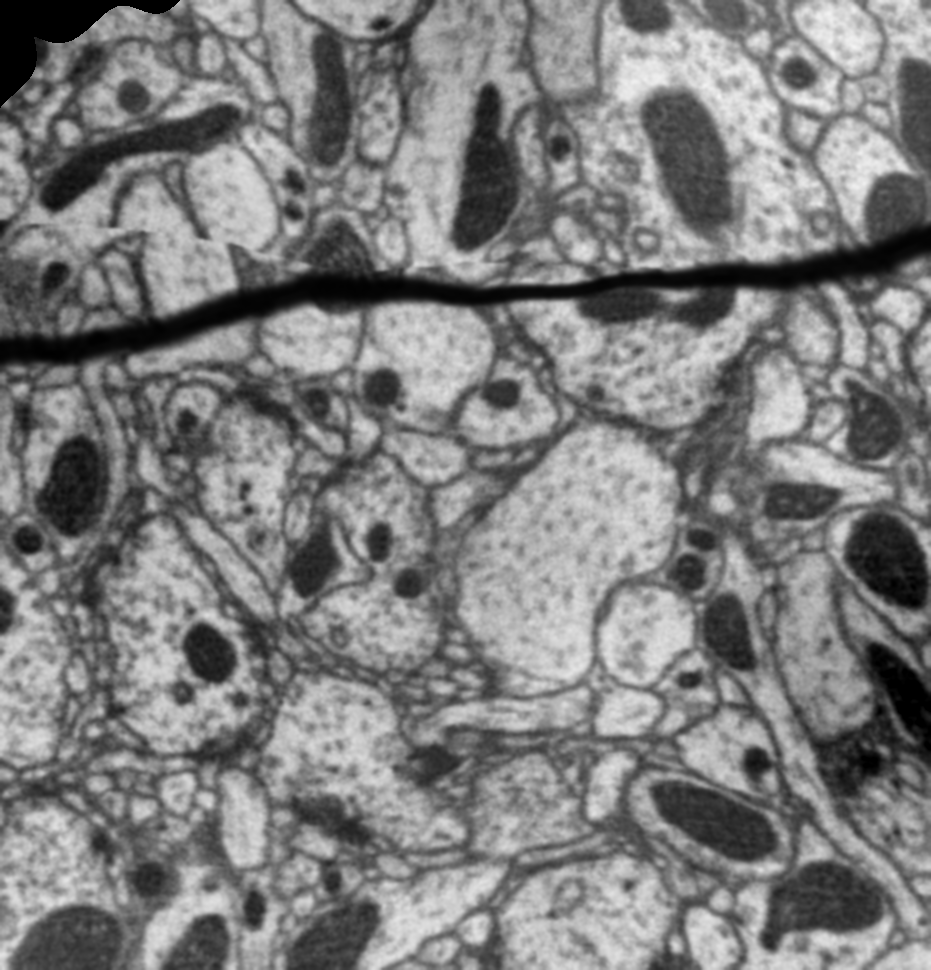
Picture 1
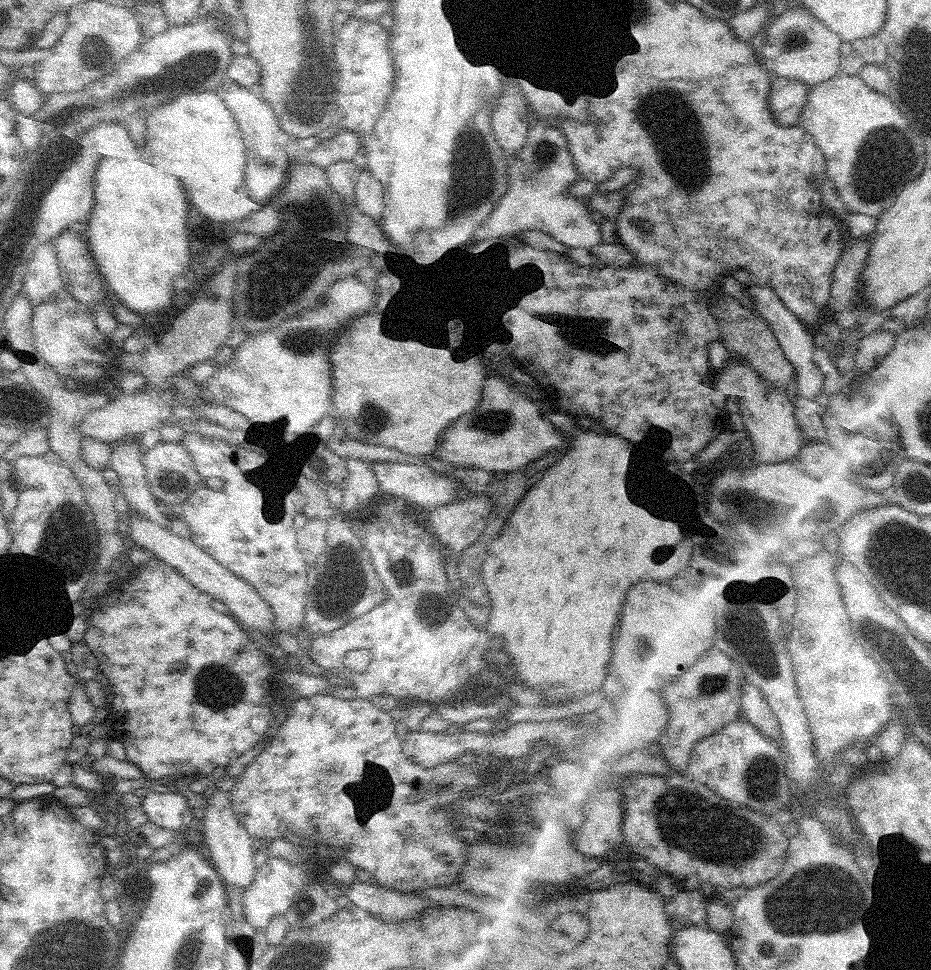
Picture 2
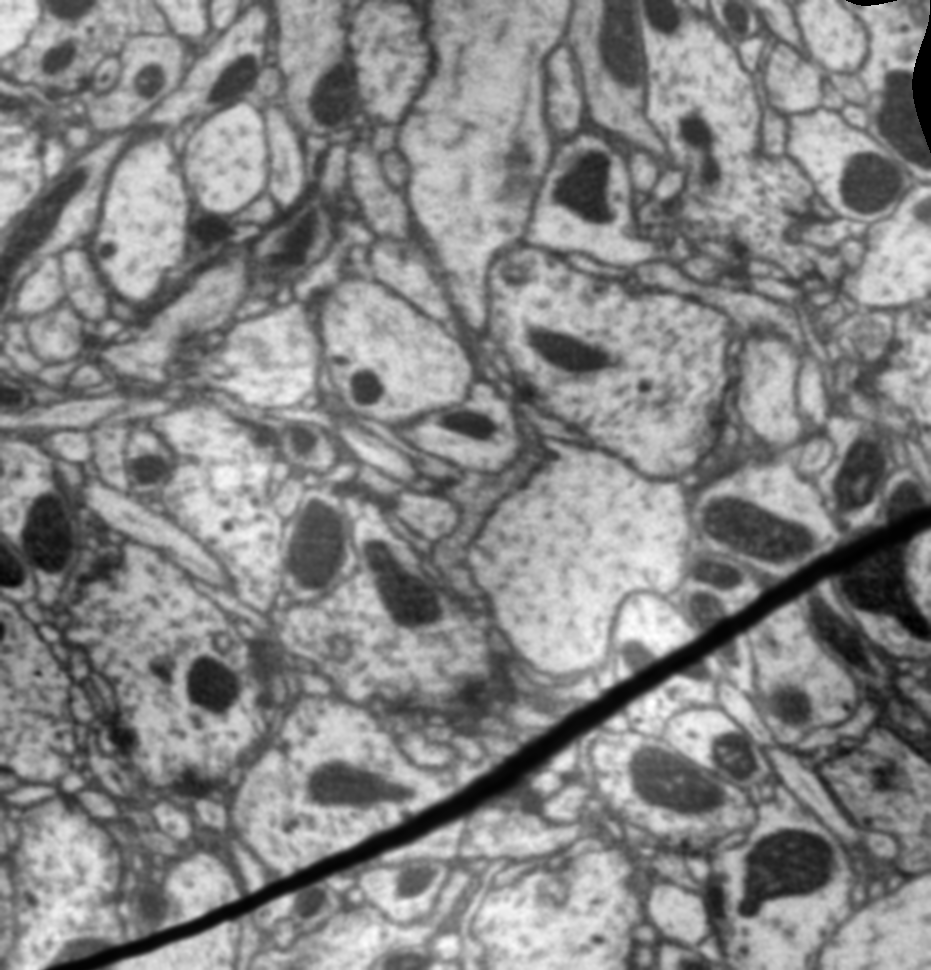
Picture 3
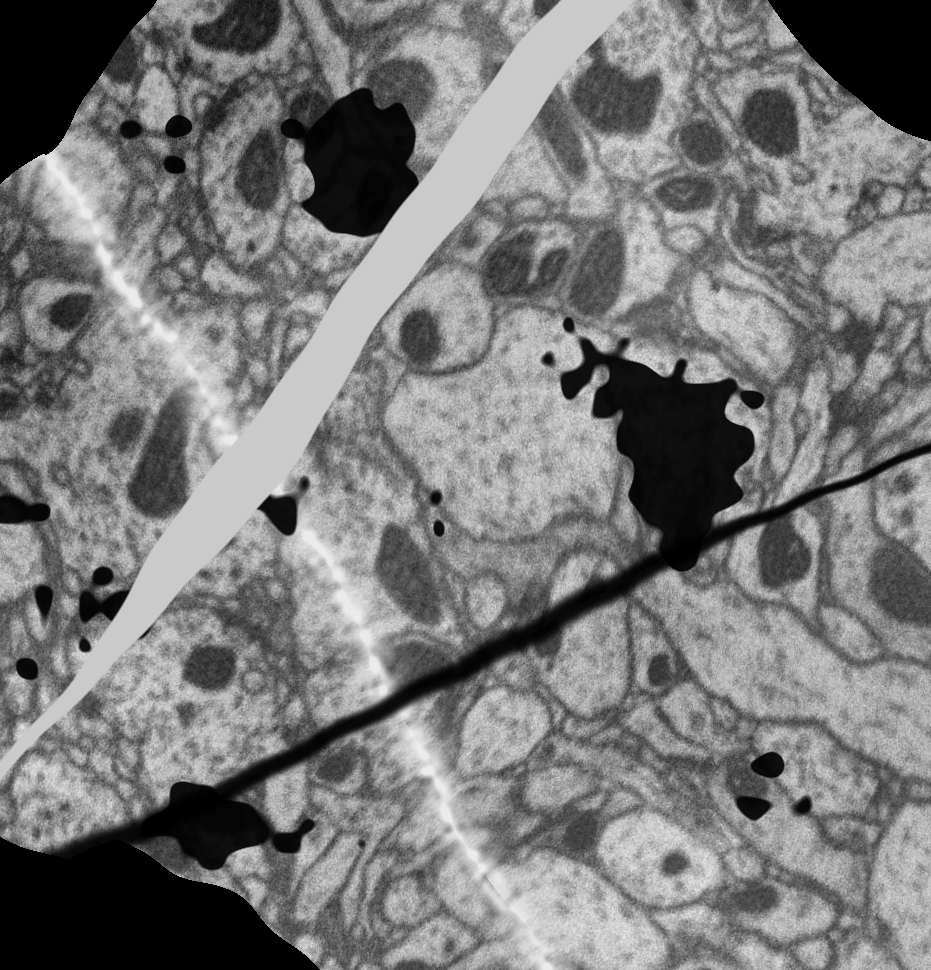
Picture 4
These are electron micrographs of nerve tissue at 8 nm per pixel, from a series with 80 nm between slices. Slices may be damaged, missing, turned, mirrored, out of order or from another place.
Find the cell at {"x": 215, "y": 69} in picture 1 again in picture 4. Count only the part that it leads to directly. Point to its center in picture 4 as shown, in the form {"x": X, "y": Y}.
{"x": 815, "y": 953}

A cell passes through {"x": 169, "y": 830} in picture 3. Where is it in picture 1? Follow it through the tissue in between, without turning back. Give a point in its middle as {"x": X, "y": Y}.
{"x": 176, "y": 794}

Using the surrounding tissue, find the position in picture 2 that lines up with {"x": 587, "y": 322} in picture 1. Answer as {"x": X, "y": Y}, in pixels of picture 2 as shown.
{"x": 589, "y": 354}

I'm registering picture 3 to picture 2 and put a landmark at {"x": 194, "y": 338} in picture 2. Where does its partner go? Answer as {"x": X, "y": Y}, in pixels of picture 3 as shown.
{"x": 193, "y": 326}

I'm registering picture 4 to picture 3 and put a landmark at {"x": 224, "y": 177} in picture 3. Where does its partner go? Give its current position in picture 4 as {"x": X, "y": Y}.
{"x": 637, "y": 846}

